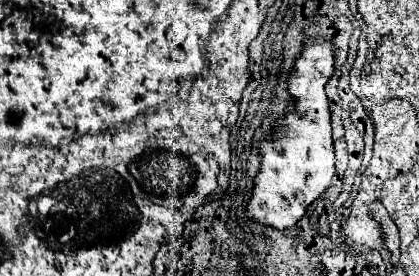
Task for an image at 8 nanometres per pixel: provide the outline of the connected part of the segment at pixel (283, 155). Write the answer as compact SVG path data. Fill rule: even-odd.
M313 41L303 47L289 77L289 93L295 97L295 113L287 113L273 139L261 145L261 171L255 177L253 197L247 215L275 229L289 229L307 211L307 207L325 193L335 173L329 103L325 83L333 75L333 43Z

